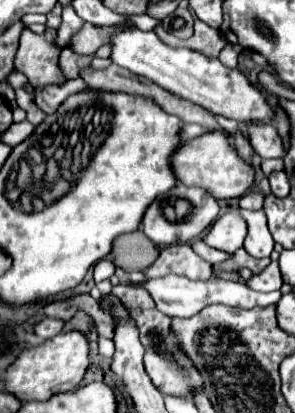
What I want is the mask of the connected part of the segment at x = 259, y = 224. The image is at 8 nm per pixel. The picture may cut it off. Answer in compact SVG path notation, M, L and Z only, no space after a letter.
M241 210L241 216L245 218L249 226L249 234L245 238L245 252L253 258L267 258L273 252L273 238L267 228L265 212L251 212L251 210Z

